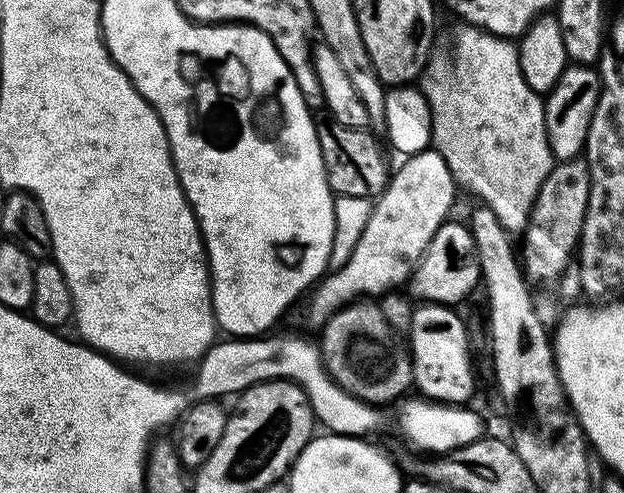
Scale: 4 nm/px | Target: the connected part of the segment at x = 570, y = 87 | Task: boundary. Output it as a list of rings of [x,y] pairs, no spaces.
[[[579,63],[569,64],[562,71],[552,92],[544,102],[544,126],[548,132],[548,146],[557,162],[572,163],[585,152],[588,128],[600,98],[600,75],[595,68]]]

